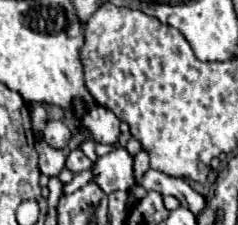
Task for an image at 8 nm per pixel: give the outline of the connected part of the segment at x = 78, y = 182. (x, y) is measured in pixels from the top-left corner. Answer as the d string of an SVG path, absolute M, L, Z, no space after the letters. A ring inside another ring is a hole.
M93 165L90 169L83 171L79 174L75 174L72 181L68 184L65 184L62 190L62 194L70 194L74 191L82 188L88 182L90 182L93 178Z

